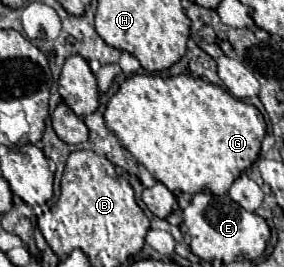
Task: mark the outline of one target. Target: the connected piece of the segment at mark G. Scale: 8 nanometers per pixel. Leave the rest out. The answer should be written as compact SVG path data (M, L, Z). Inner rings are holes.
M135 75L135 77L129 77L121 83L119 91L109 99L107 103L107 111L105 111L105 123L107 127L117 135L117 139L121 141L121 145L131 151L131 155L157 179L161 181L169 191L183 191L183 193L201 193L201 191L207 191L211 195L225 195L229 191L229 187L233 185L233 181L243 175L245 171L251 169L251 165L257 161L259 157L259 151L261 151L261 141L263 141L263 135L265 135L265 119L263 115L259 113L257 107L249 105L249 103L243 103L239 99L235 99L231 93L227 93L223 87L219 85L213 85L209 81L203 81L199 77L193 77L193 75L175 75L175 77L161 77L161 75Z

